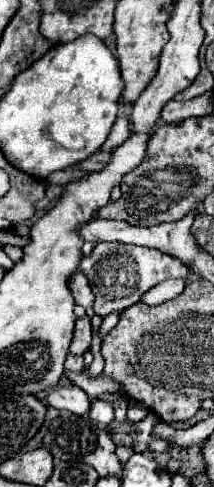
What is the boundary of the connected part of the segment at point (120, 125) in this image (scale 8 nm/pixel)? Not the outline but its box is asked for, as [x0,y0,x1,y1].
[101,115,131,151]

